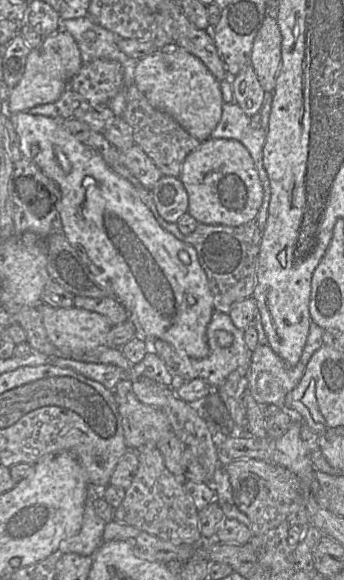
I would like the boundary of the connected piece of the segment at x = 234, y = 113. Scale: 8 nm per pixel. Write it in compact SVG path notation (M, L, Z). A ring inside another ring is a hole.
M223 103L219 122L210 134L214 139L235 139L248 150L258 172L263 189L262 204L256 216L260 231L263 231L270 201L270 187L267 173L262 164L262 151L266 140L266 130L253 127L250 117L235 103Z

